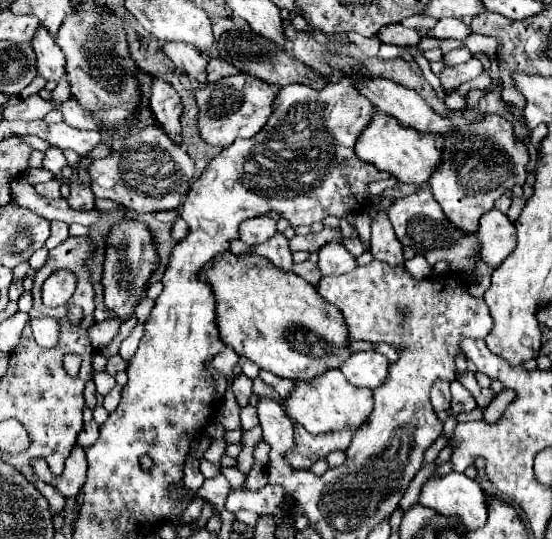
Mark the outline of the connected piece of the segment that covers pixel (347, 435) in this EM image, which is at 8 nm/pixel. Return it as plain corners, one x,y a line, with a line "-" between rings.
294,423
294,449
286,453
288,465
292,469
308,471
318,459
326,457
332,451
346,451
352,441
352,429
342,429
336,433
322,433
312,435
306,429
300,429
300,425

